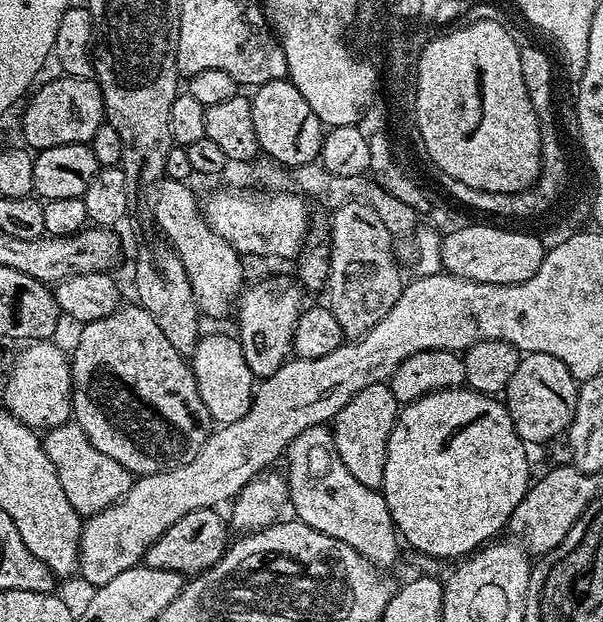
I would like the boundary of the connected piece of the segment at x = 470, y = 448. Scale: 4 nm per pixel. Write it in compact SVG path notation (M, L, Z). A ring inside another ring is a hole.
M466 386L451 387L448 391L434 391L425 397L406 404L400 410L393 425L393 433L389 433L389 453L385 453L385 481L381 494L385 497L385 505L389 505L389 513L395 522L395 529L399 532L402 542L413 547L419 555L429 555L433 559L446 561L446 559L462 560L464 557L476 552L480 547L492 542L499 530L506 528L511 521L513 509L525 497L528 487L533 482L531 463L527 460L528 444L517 433L506 406L498 398L483 395L480 391L473 391Z

